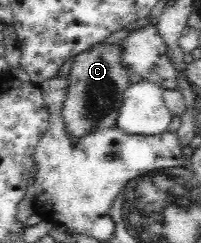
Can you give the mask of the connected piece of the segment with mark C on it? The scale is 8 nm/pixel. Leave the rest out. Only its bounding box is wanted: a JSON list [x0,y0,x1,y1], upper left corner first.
[62,41,131,142]

